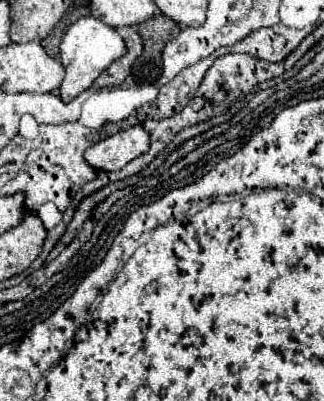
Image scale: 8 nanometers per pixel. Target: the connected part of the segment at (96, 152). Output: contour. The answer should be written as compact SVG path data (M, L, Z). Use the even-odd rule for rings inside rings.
M132 126L114 136L108 136L84 152L86 162L94 170L122 170L130 160L148 150L148 132L142 126Z

